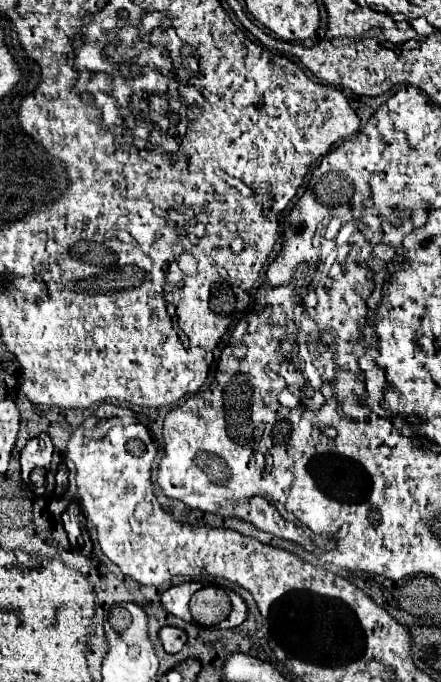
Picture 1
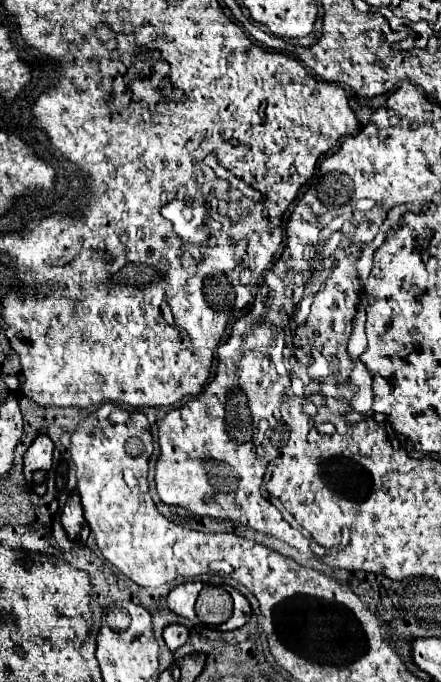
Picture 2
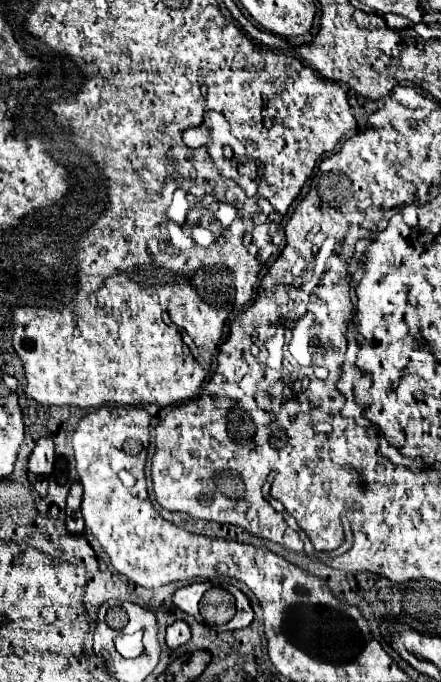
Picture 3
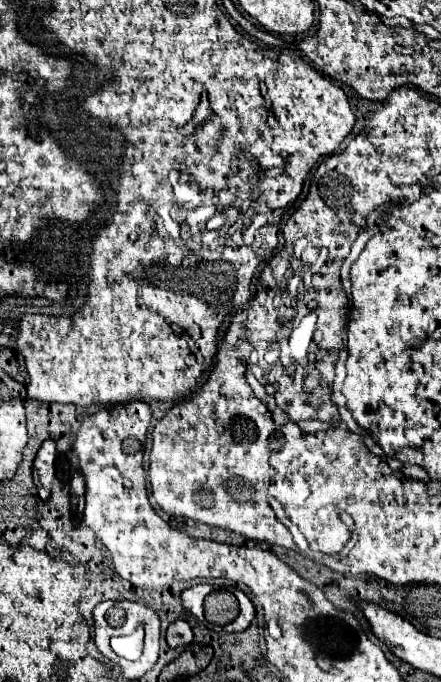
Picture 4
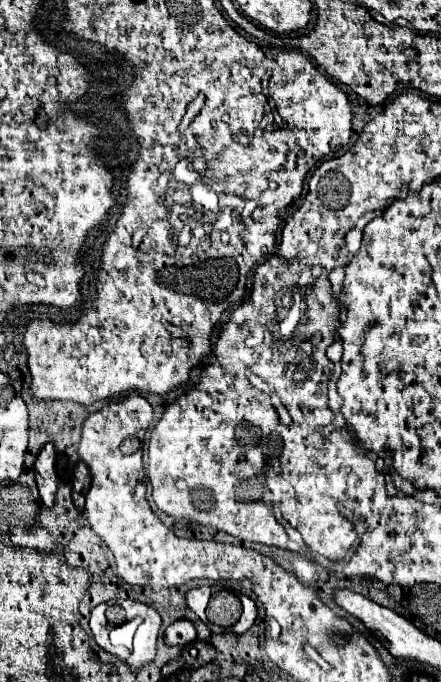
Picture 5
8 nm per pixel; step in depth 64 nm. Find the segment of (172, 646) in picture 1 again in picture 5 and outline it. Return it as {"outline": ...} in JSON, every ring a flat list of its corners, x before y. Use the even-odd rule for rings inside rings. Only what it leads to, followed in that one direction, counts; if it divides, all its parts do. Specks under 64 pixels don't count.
{"outline":[[178,620,170,624,164,632,164,642,168,646,186,646,196,640,196,630,190,620]]}

